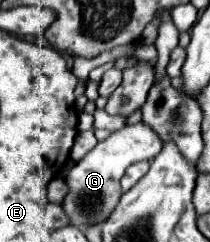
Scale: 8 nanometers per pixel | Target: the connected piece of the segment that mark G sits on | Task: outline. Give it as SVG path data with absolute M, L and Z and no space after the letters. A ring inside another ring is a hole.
M138 121L134 125L124 125L122 129L114 131L108 139L100 141L84 159L80 159L68 173L66 183L70 187L62 207L68 211L68 217L72 219L72 225L92 225L92 223L104 223L116 207L122 189L120 179L126 173L126 169L138 161L150 161L160 153L162 139L152 131L150 125L144 121Z

